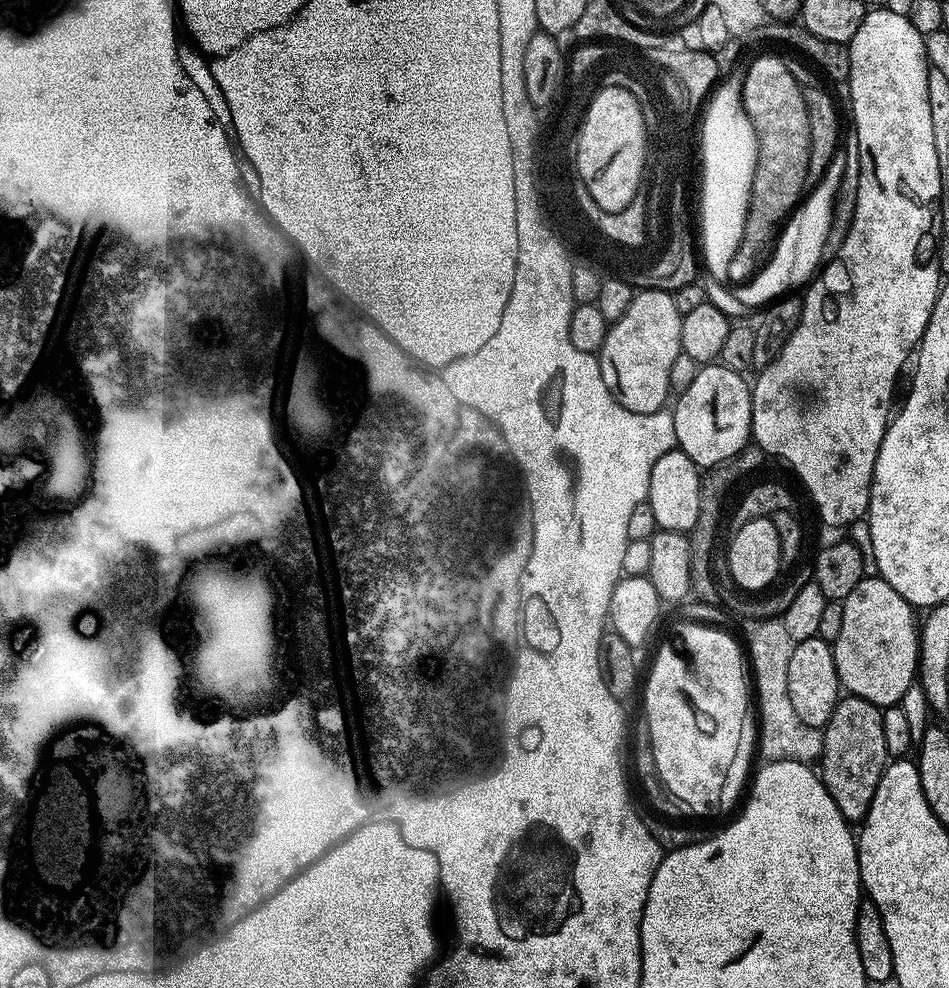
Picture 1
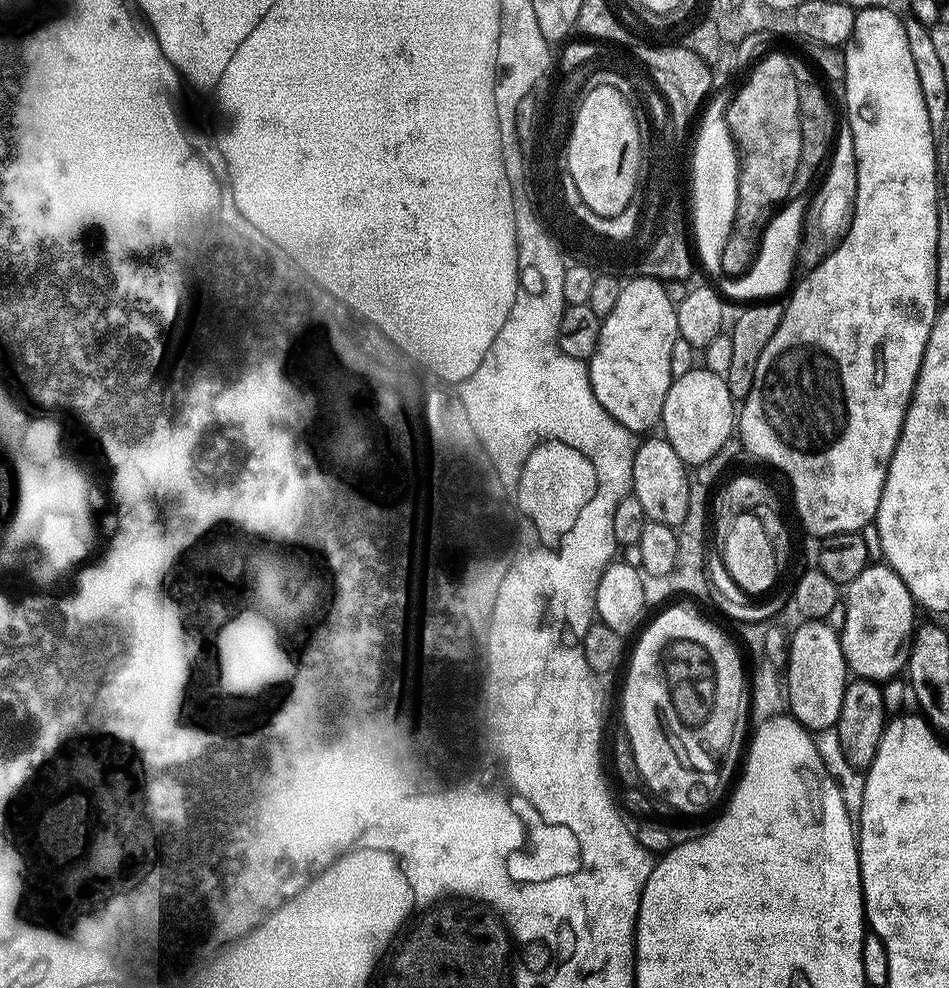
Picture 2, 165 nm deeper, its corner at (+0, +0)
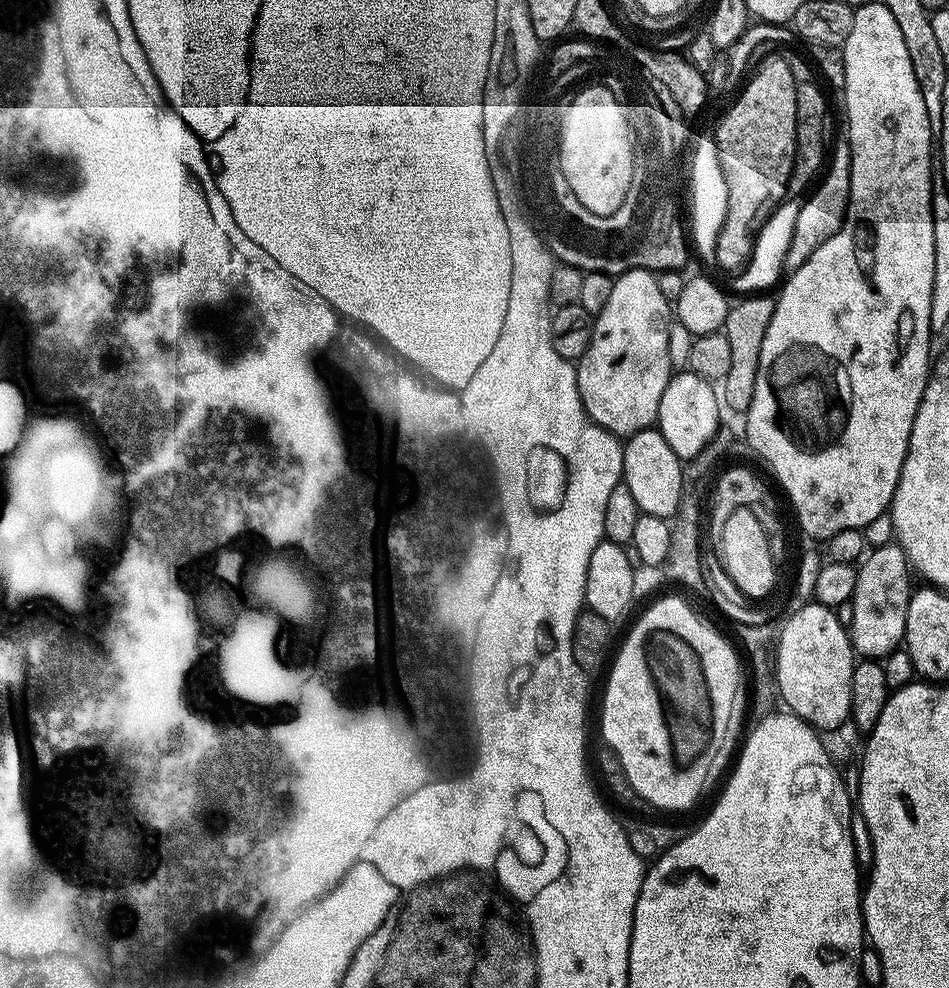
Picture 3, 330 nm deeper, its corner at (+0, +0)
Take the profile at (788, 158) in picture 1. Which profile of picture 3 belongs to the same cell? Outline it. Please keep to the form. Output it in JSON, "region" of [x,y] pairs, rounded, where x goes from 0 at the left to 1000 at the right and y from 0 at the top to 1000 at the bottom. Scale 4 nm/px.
{"region":[[[811,56],[796,66],[792,82],[768,107],[752,135],[754,155],[767,193],[765,221],[757,237],[753,266],[771,276],[788,266],[804,227],[831,197],[830,182],[839,159],[841,78],[823,57]]]}

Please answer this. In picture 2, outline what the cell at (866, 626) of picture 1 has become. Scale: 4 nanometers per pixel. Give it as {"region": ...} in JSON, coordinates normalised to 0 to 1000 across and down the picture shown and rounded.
{"region":[[[926,569],[916,570],[915,574],[904,581],[891,593],[894,604],[888,604],[887,619],[889,615],[889,637],[884,637],[883,643],[885,653],[889,659],[889,669],[894,672],[894,679],[899,685],[908,688],[921,688],[924,690],[935,690],[943,688],[957,675],[957,664],[961,661],[961,646],[967,635],[965,619],[967,612],[961,606],[959,597],[950,585],[935,570]]]}

